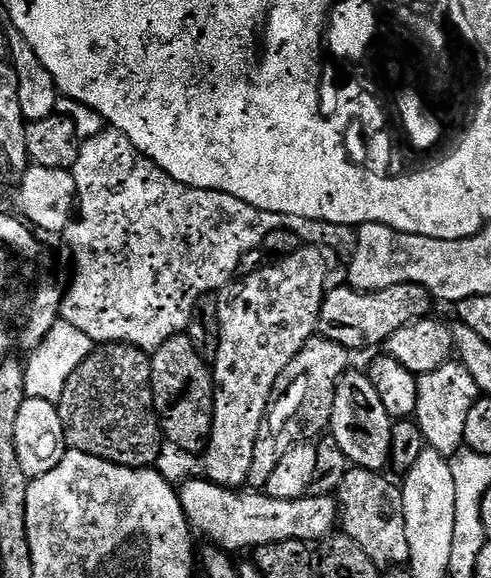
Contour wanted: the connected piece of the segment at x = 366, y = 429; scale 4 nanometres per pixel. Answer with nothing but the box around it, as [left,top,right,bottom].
[329,370,392,472]

